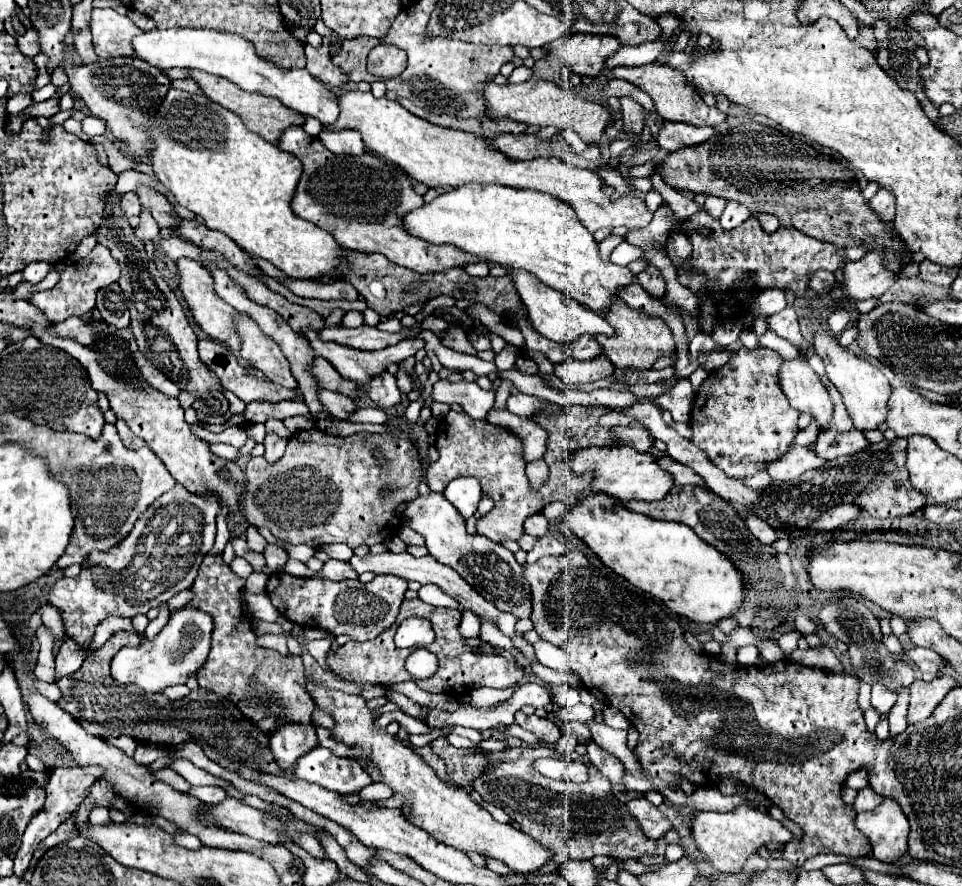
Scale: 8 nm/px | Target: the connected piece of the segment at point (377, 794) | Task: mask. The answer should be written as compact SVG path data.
M374 783L363 788L358 794L361 799L366 801L385 800L393 796L391 789L383 783Z

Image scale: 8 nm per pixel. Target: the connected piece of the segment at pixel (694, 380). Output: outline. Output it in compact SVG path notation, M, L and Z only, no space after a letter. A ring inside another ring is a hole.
M700 358L698 361L698 368L689 376L689 379L694 387L695 392L710 374L710 371L704 367L705 359Z

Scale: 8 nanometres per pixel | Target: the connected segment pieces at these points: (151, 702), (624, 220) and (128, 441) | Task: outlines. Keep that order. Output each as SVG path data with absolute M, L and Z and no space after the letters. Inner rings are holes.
M122 630L116 632L104 646L94 650L94 654L90 654L78 672L78 688L64 694L58 702L58 706L66 710L78 724L82 724L88 734L100 738L124 734L136 742L160 744L166 748L174 748L186 740L192 740L202 746L210 760L232 772L236 772L240 766L250 766L266 774L292 776L276 764L270 752L268 736L264 736L246 716L242 716L242 712L230 700L200 688L196 694L174 704L164 694L148 694L138 686L116 684L110 676L110 660L120 648L128 644L140 644L140 636L136 632ZM128 708L138 708L138 714L128 714Z
M349 91L338 98L340 104L340 118L336 124L326 126L326 130L344 130L354 128L362 134L364 146L400 166L410 178L424 182L430 188L438 186L464 186L464 184L500 184L510 188L530 188L538 192L546 192L552 196L562 198L568 202L580 222L590 230L596 232L606 226L626 226L628 230L644 228L652 220L652 212L648 210L646 202L638 196L622 196L618 200L608 198L604 190L602 178L592 170L572 168L560 158L534 158L534 160L508 160L496 148L488 148L488 140L476 134L468 134L462 130L442 128L430 124L408 112L394 100L388 98L374 98L372 92Z
M116 420L116 428L118 428L118 434L120 434L120 438L122 438L122 442L124 442L124 446L126 448L130 448L130 450L138 450L138 448L142 448L146 442L144 440L140 440L130 428L128 428L128 424L124 424L124 420Z

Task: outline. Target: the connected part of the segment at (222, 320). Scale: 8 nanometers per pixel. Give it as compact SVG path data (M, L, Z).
M180 258L178 260L178 270L180 270L180 290L188 302L190 312L194 314L198 326L214 340L226 344L230 350L238 352L240 350L240 336L236 332L236 322L234 316L238 314L230 304L226 304L224 300L220 300L220 296L216 296L214 292L214 280L210 276L210 272L196 260L190 258Z

